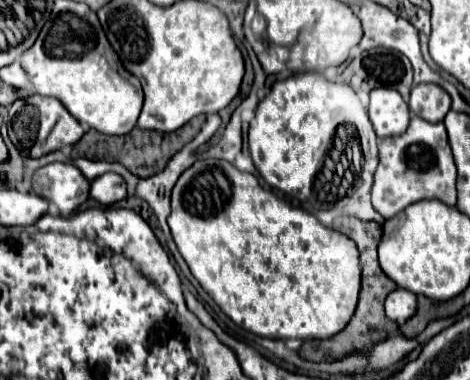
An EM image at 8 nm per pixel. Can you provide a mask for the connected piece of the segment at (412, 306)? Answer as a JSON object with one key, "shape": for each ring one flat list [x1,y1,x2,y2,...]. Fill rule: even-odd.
{"shape":[[396,289,386,297,386,315,402,325,416,313,416,295,406,289]]}

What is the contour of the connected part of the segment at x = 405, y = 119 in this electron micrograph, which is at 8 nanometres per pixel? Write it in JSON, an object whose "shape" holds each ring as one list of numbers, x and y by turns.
{"shape":[[374,89,370,93,370,121,378,137,402,135,410,123,410,109,394,89]]}

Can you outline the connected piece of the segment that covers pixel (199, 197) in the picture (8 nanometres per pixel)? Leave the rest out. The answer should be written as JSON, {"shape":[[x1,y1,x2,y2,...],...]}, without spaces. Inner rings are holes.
{"shape":[[202,159,196,161,192,167,188,167,180,179,176,181,172,189,172,213,168,217,168,225,172,231,172,237,178,245,178,251,186,259,192,275,198,279,198,283,204,287,204,291,218,303,218,307,236,323,244,325,246,331,256,333,260,337,268,339,326,339,330,335,336,335,344,325,348,325,350,317,354,315,354,309,358,305,358,293,360,293,360,261,358,261,358,247,352,239,346,235,324,227,312,213,302,211,298,207,292,207,290,203,278,199,272,191,264,191,258,183,258,179,252,173,238,171,232,163,222,159]]}

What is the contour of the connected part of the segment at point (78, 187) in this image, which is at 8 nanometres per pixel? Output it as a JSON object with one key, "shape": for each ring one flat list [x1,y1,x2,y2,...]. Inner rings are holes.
{"shape":[[50,163,34,173,32,191,56,203,60,213,70,217,90,197,90,181,72,163]]}

